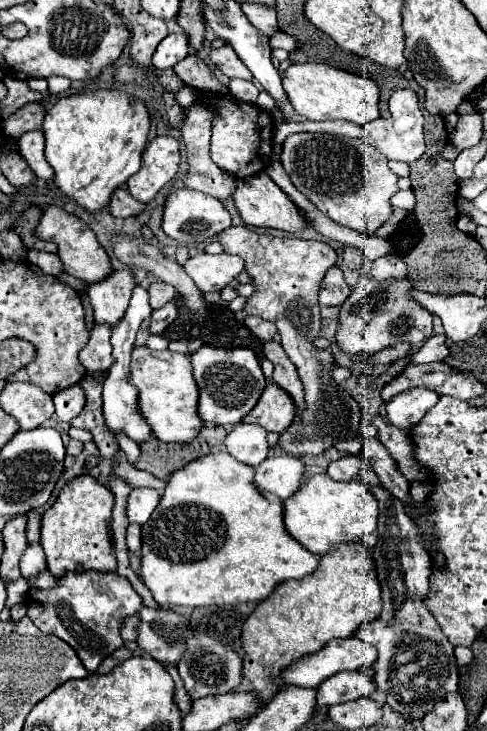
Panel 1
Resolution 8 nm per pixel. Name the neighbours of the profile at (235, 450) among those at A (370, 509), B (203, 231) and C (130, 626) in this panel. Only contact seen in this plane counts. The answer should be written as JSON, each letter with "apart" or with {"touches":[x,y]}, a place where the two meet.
{"A":"apart","B":"apart","C":"apart"}

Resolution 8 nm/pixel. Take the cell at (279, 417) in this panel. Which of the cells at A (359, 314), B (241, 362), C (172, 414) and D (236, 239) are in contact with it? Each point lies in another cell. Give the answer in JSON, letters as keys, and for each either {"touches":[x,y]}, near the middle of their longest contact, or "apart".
{"A":"apart","B":{"touches":[256,402]},"C":"apart","D":{"touches":[289,425]}}

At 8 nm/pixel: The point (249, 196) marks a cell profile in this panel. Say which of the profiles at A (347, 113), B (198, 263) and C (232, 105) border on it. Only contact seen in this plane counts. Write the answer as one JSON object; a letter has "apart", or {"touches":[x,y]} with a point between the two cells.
{"A":"apart","B":"apart","C":{"touches":[251,176]}}

